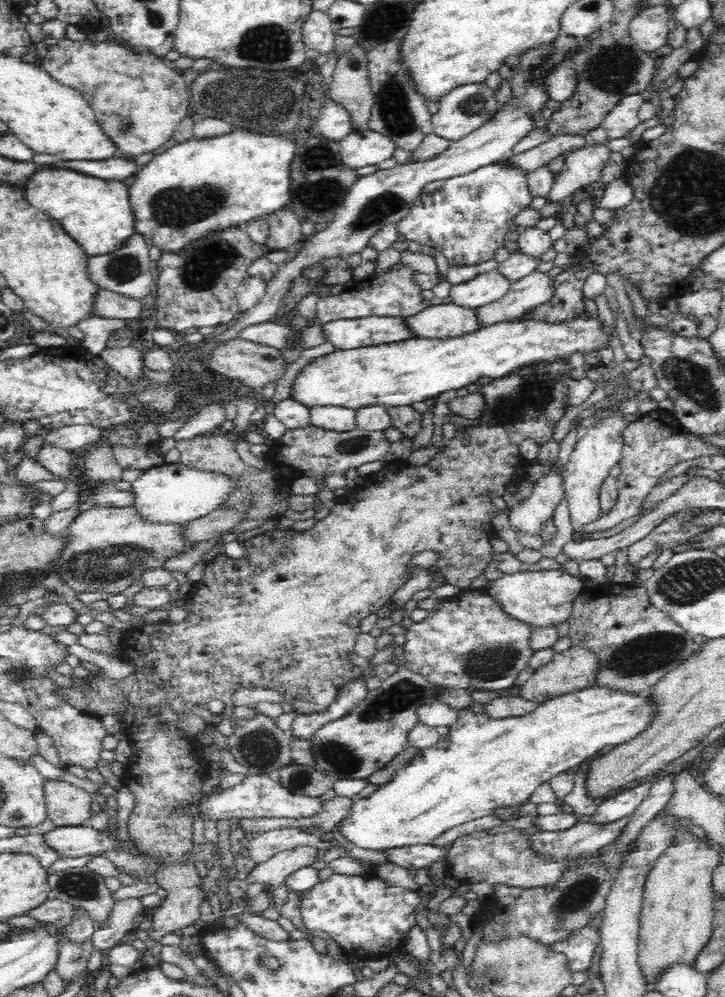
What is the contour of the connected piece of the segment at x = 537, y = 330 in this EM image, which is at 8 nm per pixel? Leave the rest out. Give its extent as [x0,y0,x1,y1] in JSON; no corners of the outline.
[291,308,614,409]

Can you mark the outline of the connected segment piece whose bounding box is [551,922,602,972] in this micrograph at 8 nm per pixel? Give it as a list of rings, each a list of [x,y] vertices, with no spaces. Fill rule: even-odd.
[[[592,922],[579,926],[566,938],[552,943],[552,948],[570,959],[572,971],[585,971],[592,962],[594,950],[600,944],[602,935],[600,927]]]

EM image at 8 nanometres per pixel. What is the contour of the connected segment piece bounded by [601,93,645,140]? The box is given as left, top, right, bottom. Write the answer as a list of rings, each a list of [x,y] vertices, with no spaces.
[[[642,93],[628,94],[620,98],[618,104],[601,121],[601,128],[606,130],[606,137],[609,140],[626,136],[640,124],[637,115],[644,101]]]

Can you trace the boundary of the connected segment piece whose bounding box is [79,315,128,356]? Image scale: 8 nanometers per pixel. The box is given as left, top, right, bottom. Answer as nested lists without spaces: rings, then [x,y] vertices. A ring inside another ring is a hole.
[[[100,315],[94,316],[90,320],[84,320],[79,325],[85,336],[81,347],[84,351],[92,354],[92,356],[99,356],[112,334],[118,332],[118,330],[124,330],[126,326],[128,326],[127,320],[104,318]]]

